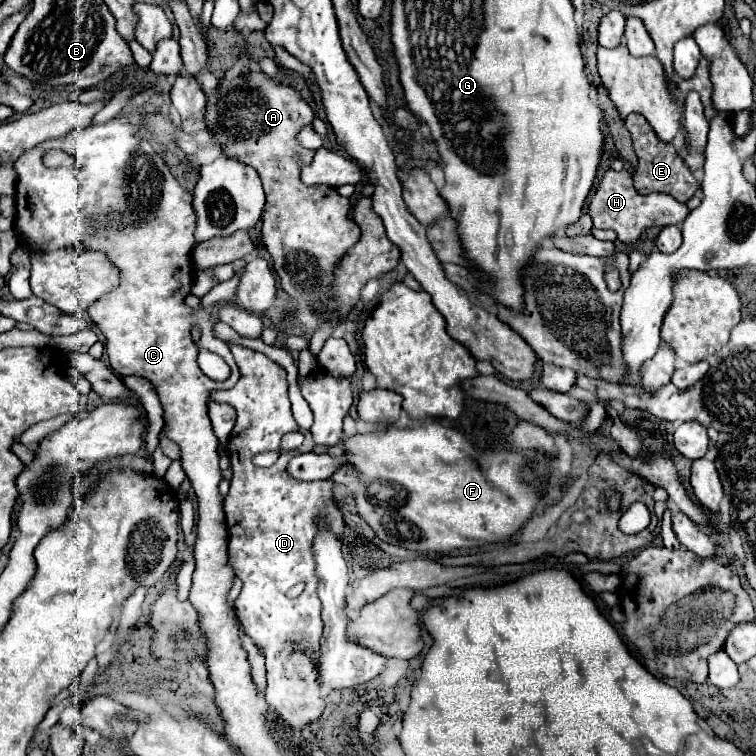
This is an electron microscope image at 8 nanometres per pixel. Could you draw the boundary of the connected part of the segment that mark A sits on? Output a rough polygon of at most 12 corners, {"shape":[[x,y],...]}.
{"shape":[[252,70],[206,128],[260,174],[262,242],[310,306],[360,240],[350,200],[300,180],[314,112]]}

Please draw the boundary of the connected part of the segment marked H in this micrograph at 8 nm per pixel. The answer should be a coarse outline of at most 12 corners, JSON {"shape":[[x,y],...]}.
{"shape":[[608,170],[588,204],[594,228],[636,244],[646,228],[680,226],[688,206],[642,196]]}

